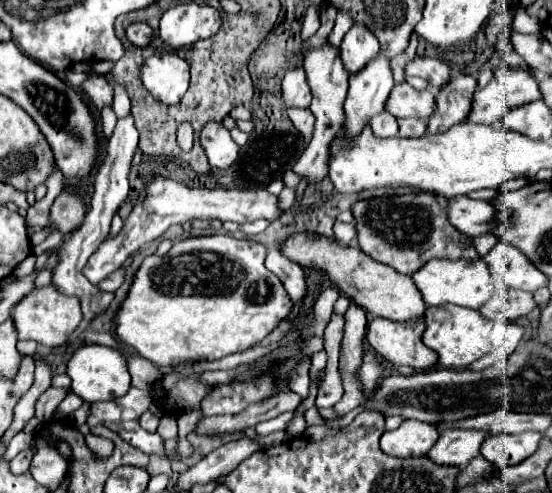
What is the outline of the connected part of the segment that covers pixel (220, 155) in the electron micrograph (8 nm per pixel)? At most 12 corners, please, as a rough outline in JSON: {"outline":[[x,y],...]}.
{"outline":[[206,124],[200,142],[208,162],[230,168],[240,146],[222,124]]}

